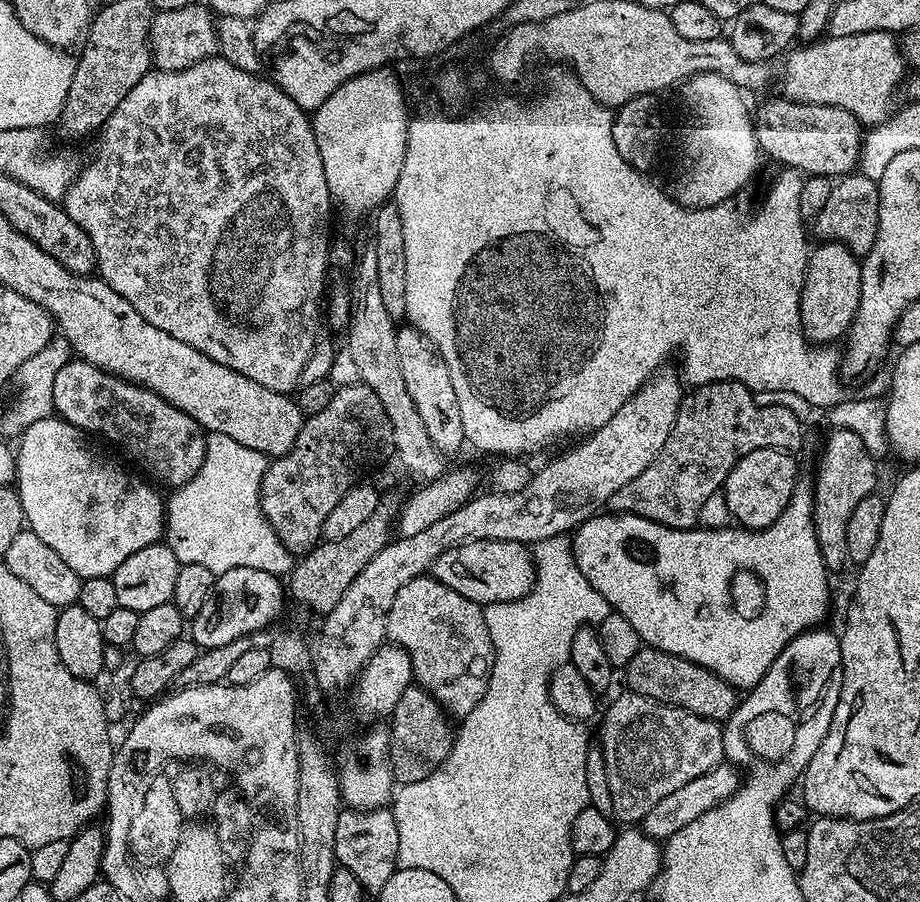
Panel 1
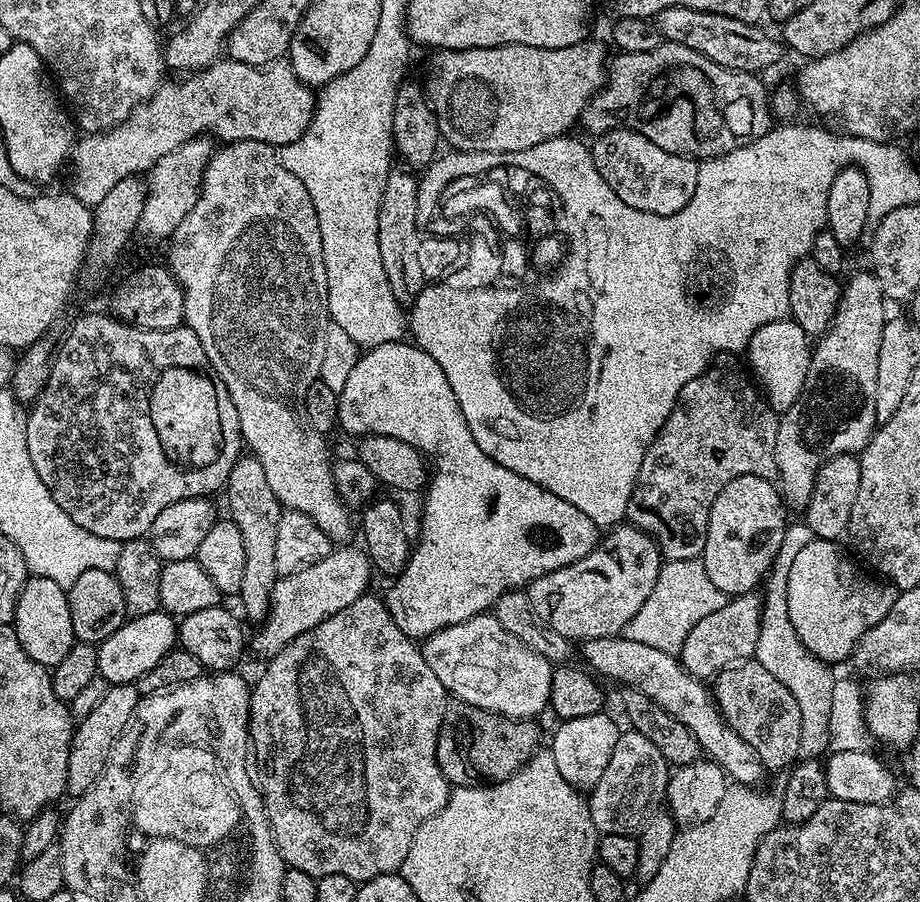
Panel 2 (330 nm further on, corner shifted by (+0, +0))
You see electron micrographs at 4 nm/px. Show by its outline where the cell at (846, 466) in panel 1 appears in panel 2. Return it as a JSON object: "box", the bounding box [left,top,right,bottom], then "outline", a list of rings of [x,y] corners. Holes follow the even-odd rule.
{"box":[774,272,886,513],"outline":[[[856,272],[849,278],[848,284],[846,280],[832,325],[813,347],[810,370],[806,374],[802,394],[798,394],[796,401],[783,409],[778,426],[778,442],[774,442],[774,462],[778,462],[780,496],[784,499],[785,508],[793,513],[803,513],[808,507],[810,494],[814,494],[816,475],[822,465],[835,456],[863,452],[868,439],[878,427],[874,398],[878,391],[878,346],[882,346],[882,330],[886,323],[884,304],[886,297],[875,272]]]}

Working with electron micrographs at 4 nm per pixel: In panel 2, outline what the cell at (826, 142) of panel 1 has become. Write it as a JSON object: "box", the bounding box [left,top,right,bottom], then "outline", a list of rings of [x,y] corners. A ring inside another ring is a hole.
{"box":[579,42,774,158],"outline":[[[661,42],[654,50],[642,54],[620,52],[611,57],[604,87],[593,96],[580,115],[579,123],[591,134],[609,132],[611,128],[632,128],[641,132],[654,146],[670,150],[670,154],[707,158],[721,156],[735,148],[762,138],[773,127],[774,117],[769,89],[764,89],[759,75],[735,72],[732,68],[710,62],[690,46]]]}

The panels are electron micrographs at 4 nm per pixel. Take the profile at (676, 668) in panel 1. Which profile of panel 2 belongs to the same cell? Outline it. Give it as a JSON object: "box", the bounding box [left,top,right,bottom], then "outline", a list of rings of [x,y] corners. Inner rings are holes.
{"box":[714,662,802,769],"outline":[[[741,662],[725,668],[714,677],[714,695],[725,724],[736,731],[742,742],[754,749],[765,769],[787,769],[797,763],[802,729],[801,711],[790,690],[765,667],[755,662]]]}

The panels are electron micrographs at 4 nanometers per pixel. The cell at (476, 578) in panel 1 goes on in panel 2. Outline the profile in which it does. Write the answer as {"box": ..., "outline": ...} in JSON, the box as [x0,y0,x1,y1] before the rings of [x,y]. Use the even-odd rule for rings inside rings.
{"box":[527,522,662,641],"outline":[[[627,522],[613,528],[616,529],[605,540],[603,537],[586,558],[539,576],[527,585],[533,614],[565,641],[621,635],[654,588],[662,563],[659,546]]]}

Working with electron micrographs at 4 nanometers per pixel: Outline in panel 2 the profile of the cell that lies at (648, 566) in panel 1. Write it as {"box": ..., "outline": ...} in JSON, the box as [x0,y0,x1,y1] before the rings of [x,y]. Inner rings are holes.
{"box":[336,340,598,642],"outline":[[[395,340],[377,348],[367,349],[351,370],[346,386],[342,387],[338,399],[340,405],[336,418],[339,427],[341,429],[344,427],[353,438],[361,436],[398,438],[409,444],[411,448],[415,448],[422,457],[430,461],[430,479],[427,481],[426,491],[423,493],[423,496],[425,495],[424,513],[420,516],[420,537],[417,540],[415,537],[414,547],[408,554],[408,561],[404,563],[400,575],[389,583],[392,585],[388,588],[388,596],[386,595],[386,603],[390,610],[390,618],[394,618],[394,626],[398,626],[398,630],[402,630],[402,634],[406,634],[410,639],[423,642],[446,626],[454,626],[458,622],[470,619],[471,616],[487,613],[500,596],[513,590],[523,589],[539,576],[544,576],[548,572],[558,570],[562,566],[570,566],[574,562],[586,558],[586,554],[590,554],[590,550],[596,548],[598,525],[590,522],[590,518],[586,518],[586,514],[582,514],[582,510],[570,506],[570,502],[558,498],[558,494],[550,494],[550,490],[530,482],[530,478],[522,478],[522,474],[514,474],[514,470],[506,470],[506,466],[494,462],[486,454],[482,454],[482,450],[478,450],[478,446],[470,434],[470,426],[466,426],[466,418],[454,398],[454,390],[450,390],[450,382],[446,382],[446,374],[442,374],[442,366],[438,366],[438,362],[434,362],[434,358],[430,358],[430,354],[417,348],[415,343]]]}

